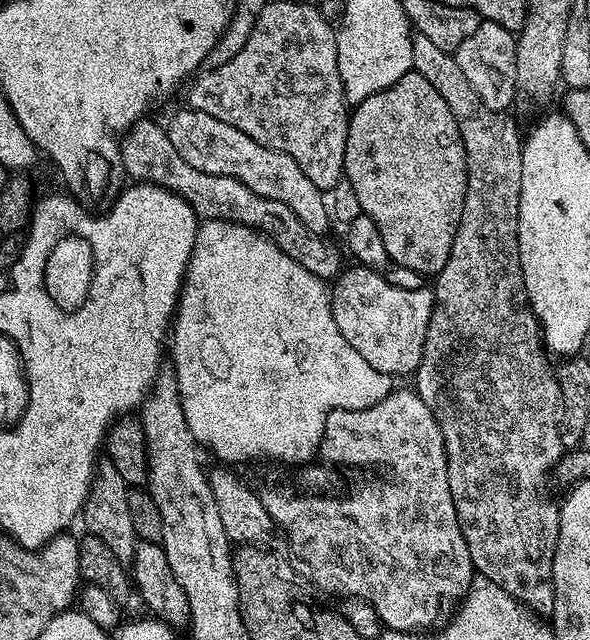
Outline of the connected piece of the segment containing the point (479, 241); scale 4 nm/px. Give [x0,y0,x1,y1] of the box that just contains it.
[412,34,562,613]

